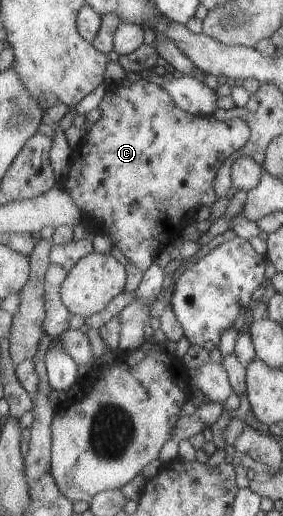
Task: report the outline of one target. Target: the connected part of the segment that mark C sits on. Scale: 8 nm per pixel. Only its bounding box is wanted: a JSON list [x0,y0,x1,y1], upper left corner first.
[64,76,251,272]

